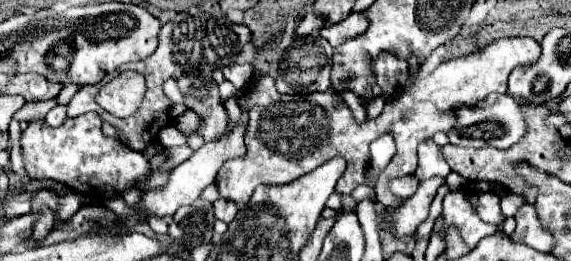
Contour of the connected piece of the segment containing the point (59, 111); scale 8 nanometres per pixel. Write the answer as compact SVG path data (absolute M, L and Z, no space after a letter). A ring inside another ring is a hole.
M57 105L48 112L46 115L46 123L52 125L52 127L58 127L64 123L64 119L67 118L67 109L66 106Z

